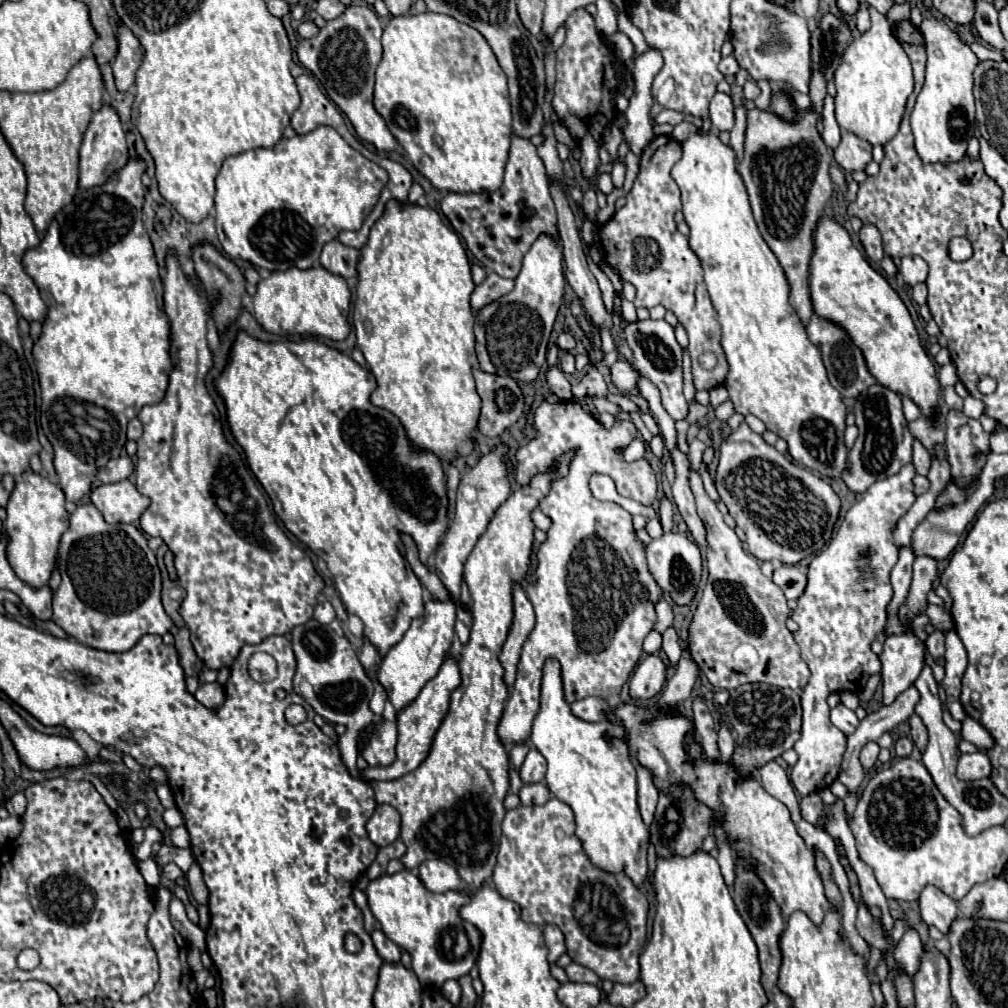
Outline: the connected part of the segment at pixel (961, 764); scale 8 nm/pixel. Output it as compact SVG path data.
M987 752L975 754L961 754L957 762L957 776L959 780L981 780L991 774L991 762Z

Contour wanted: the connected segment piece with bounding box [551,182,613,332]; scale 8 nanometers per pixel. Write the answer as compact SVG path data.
M553 182L553 184L551 184L551 196L553 196L553 202L555 202L555 206L557 206L557 216L559 216L557 224L559 224L559 234L561 234L563 246L565 246L565 268L567 268L567 270L565 270L565 278L567 278L569 286L575 290L575 294L579 296L579 300L581 300L583 308L585 308L589 320L591 320L599 330L601 330L601 328L607 328L607 330L611 332L611 328L613 328L613 314L605 308L603 298L601 298L601 290L599 290L599 286L597 286L597 280L595 280L595 276L589 272L587 258L585 258L585 254L583 254L583 242L581 242L581 236L579 236L579 232L577 232L577 228L575 228L573 212L571 212L571 208L569 208L569 204L567 204L565 192L563 192L563 188L559 186L559 182Z

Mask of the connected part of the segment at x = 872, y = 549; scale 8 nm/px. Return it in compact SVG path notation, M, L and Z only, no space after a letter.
M913 464L903 466L899 474L875 482L865 492L865 498L845 514L837 536L809 564L807 588L791 614L799 624L795 642L811 670L811 680L801 692L803 730L793 746L799 760L789 776L801 796L829 788L841 770L847 736L831 724L827 696L843 690L859 694L869 676L881 672L881 662L873 654L871 642L887 624L885 608L893 598L889 574L899 554L893 544L893 528L915 502L913 476Z

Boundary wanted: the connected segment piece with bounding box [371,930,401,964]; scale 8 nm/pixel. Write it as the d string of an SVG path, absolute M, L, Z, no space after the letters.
M375 930L371 934L371 938L373 938L373 944L375 944L379 956L383 958L383 962L393 962L393 964L401 962L401 948L395 942L387 940L387 936L383 936L381 930Z

